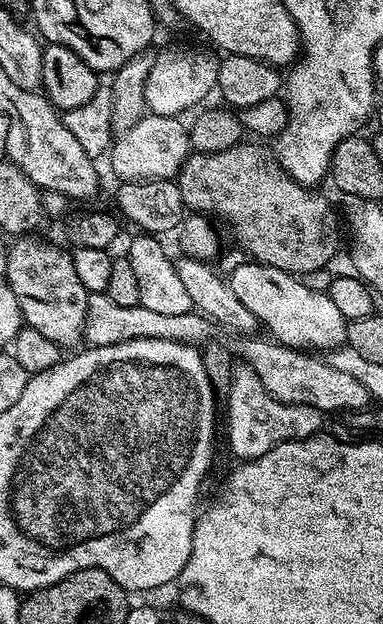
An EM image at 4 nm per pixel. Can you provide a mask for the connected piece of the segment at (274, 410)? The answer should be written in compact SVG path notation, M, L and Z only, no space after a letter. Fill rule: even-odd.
M242 366L239 372L237 369L236 374L231 375L230 390L224 400L224 420L227 420L226 434L230 438L230 448L242 462L260 458L282 442L303 440L323 431L324 413L320 409L312 405L292 405L278 401L249 366Z

